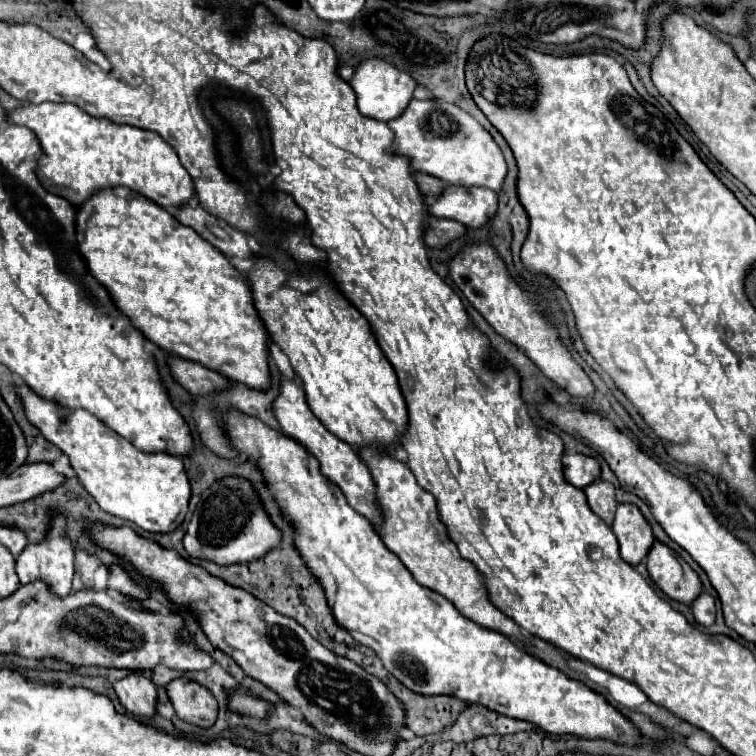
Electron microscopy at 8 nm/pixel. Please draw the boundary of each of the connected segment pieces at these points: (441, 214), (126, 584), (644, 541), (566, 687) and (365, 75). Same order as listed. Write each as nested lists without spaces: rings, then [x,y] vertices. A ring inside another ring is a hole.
[[[447,186],[429,212],[437,218],[449,218],[471,228],[483,228],[495,218],[497,208],[499,200],[493,190],[477,186]]]
[[[111,566],[111,576],[109,576],[109,584],[107,588],[109,590],[115,590],[123,596],[129,596],[129,598],[135,598],[135,600],[145,600],[147,598],[147,588],[143,586],[137,586],[121,566]]]
[[[619,504],[615,522],[613,522],[613,532],[619,540],[619,552],[621,558],[637,566],[649,552],[649,548],[655,542],[653,530],[649,528],[649,522],[633,504]]]
[[[283,378],[281,394],[273,402],[273,412],[283,428],[283,434],[265,426],[261,420],[239,414],[231,410],[223,416],[227,434],[233,442],[233,448],[245,452],[253,458],[261,472],[265,474],[265,482],[277,498],[283,512],[293,522],[297,536],[295,546],[301,552],[309,570],[319,578],[325,588],[329,608],[341,628],[345,628],[357,642],[369,646],[383,660],[383,666],[409,690],[421,692],[427,696],[433,694],[449,694],[461,698],[467,704],[481,704],[499,714],[533,722],[541,730],[549,734],[573,734],[585,736],[587,740],[615,740],[615,744],[639,744],[641,732],[639,728],[627,720],[617,708],[613,708],[601,694],[593,692],[581,680],[573,680],[565,676],[561,670],[545,664],[537,656],[529,654],[523,648],[517,648],[507,636],[483,628],[457,612],[457,608],[443,598],[441,594],[421,586],[411,572],[403,566],[403,562],[393,554],[373,526],[381,528],[385,522],[385,514],[377,502],[377,486],[365,464],[365,460],[357,454],[357,450],[337,436],[333,436],[321,420],[311,412],[305,392],[301,386],[293,384],[289,378]]]
[[[371,58],[371,60],[361,62],[349,84],[357,94],[359,112],[369,118],[383,120],[383,122],[389,122],[397,116],[401,116],[401,112],[405,112],[405,108],[413,100],[413,90],[417,88],[417,82],[409,74],[397,70],[393,64],[389,64],[381,58]]]

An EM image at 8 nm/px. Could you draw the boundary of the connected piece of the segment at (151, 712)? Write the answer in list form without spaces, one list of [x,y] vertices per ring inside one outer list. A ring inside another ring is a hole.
[[[129,674],[113,684],[119,702],[129,714],[139,714],[141,718],[153,718],[157,712],[157,688],[143,674]]]

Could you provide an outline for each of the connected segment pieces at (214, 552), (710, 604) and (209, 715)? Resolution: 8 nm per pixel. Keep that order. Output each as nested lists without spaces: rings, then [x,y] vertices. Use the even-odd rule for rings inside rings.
[[[225,476],[213,482],[201,494],[191,520],[185,524],[185,538],[183,538],[183,546],[189,556],[199,558],[199,560],[211,560],[221,566],[245,564],[245,560],[257,560],[257,556],[265,556],[265,552],[269,552],[269,548],[277,548],[277,544],[281,544],[281,530],[271,522],[251,480],[243,476]]]
[[[703,592],[697,602],[691,604],[691,610],[693,610],[693,616],[695,616],[695,622],[701,624],[701,626],[711,626],[715,622],[715,600],[713,596],[709,596],[707,592]]]
[[[177,678],[167,686],[175,714],[183,722],[193,722],[199,728],[211,728],[217,720],[217,700],[201,684]]]

